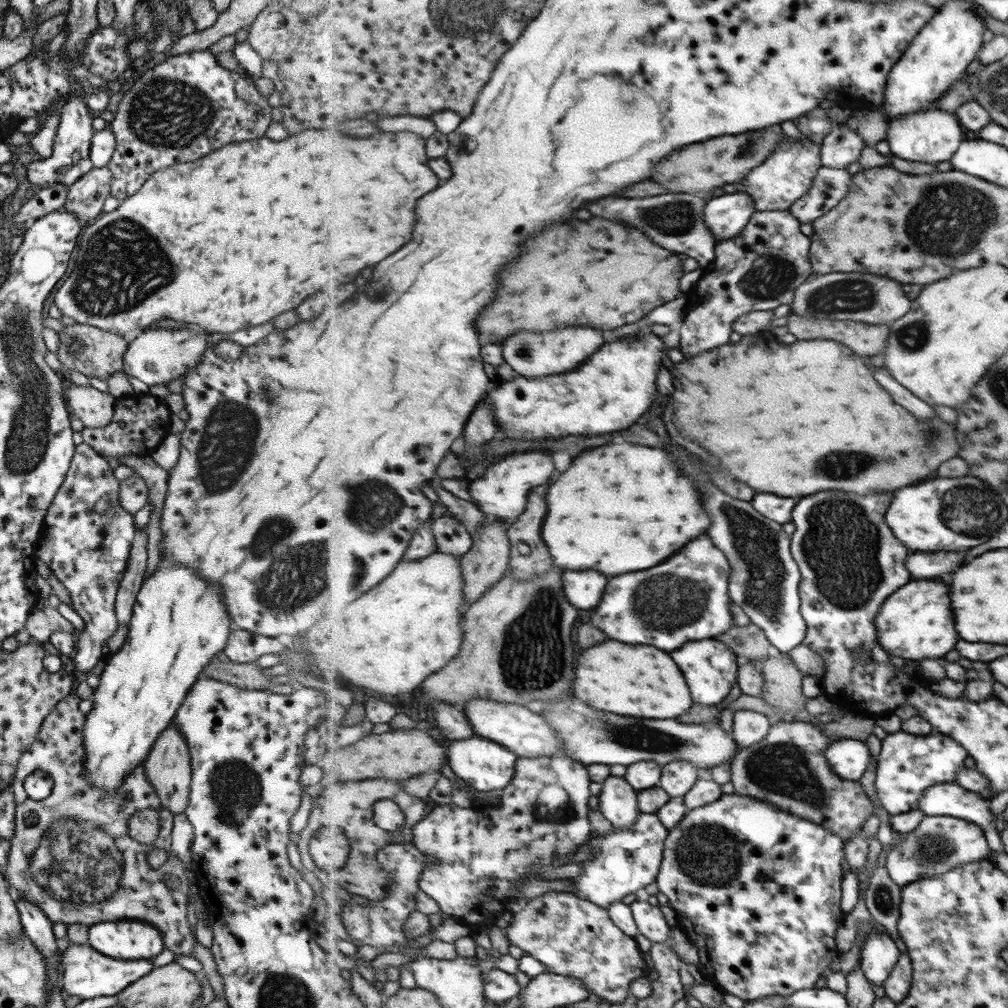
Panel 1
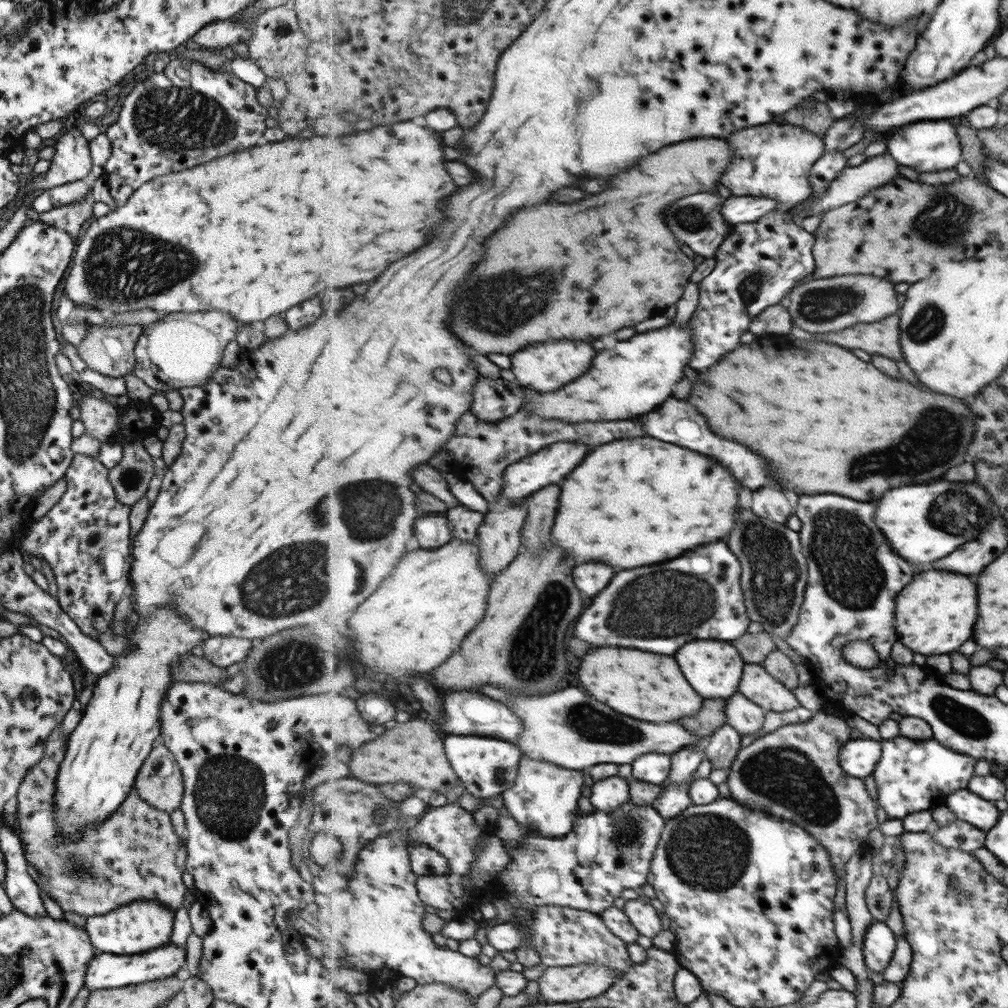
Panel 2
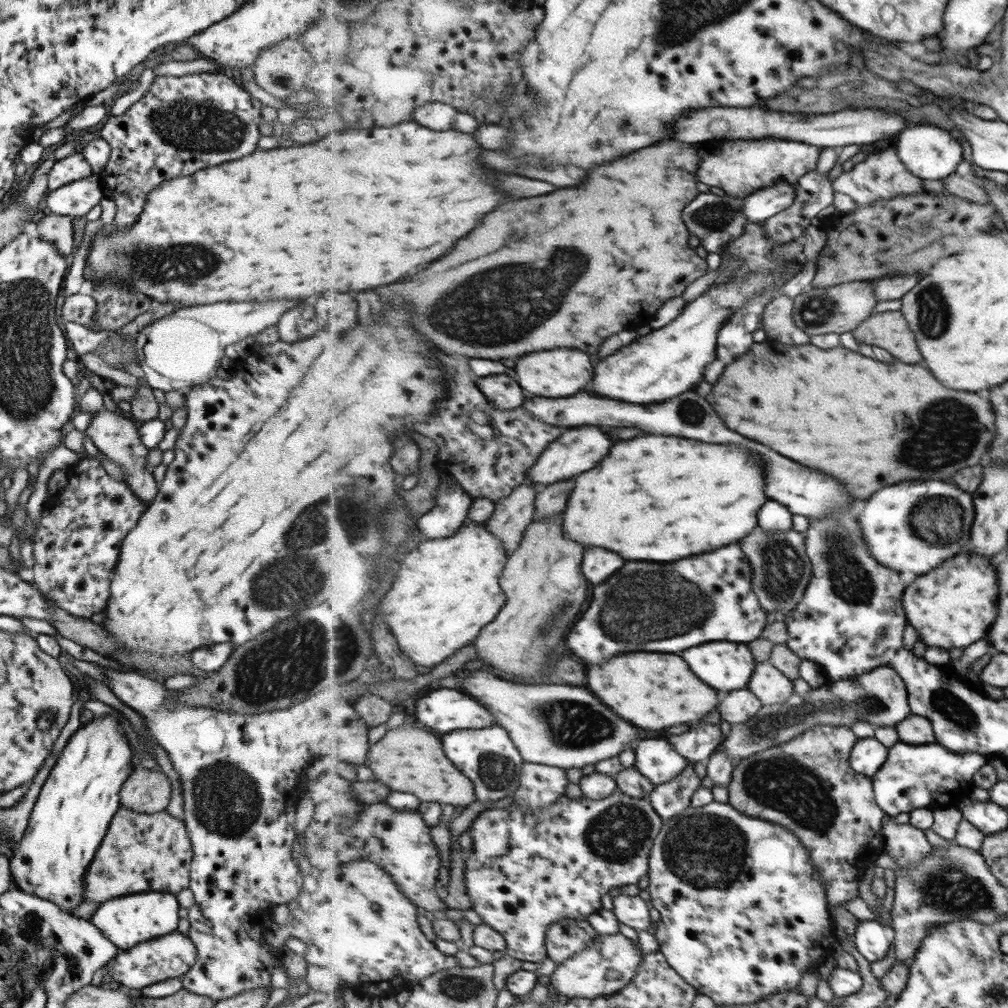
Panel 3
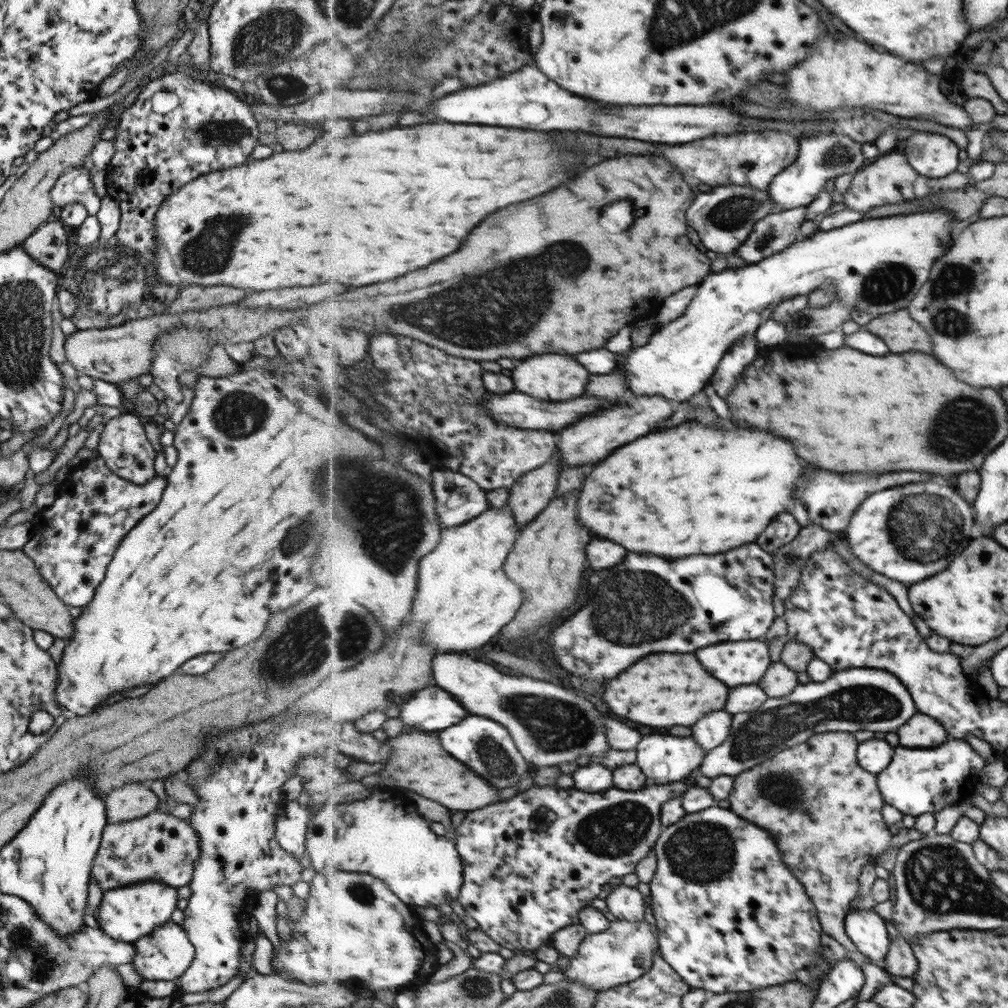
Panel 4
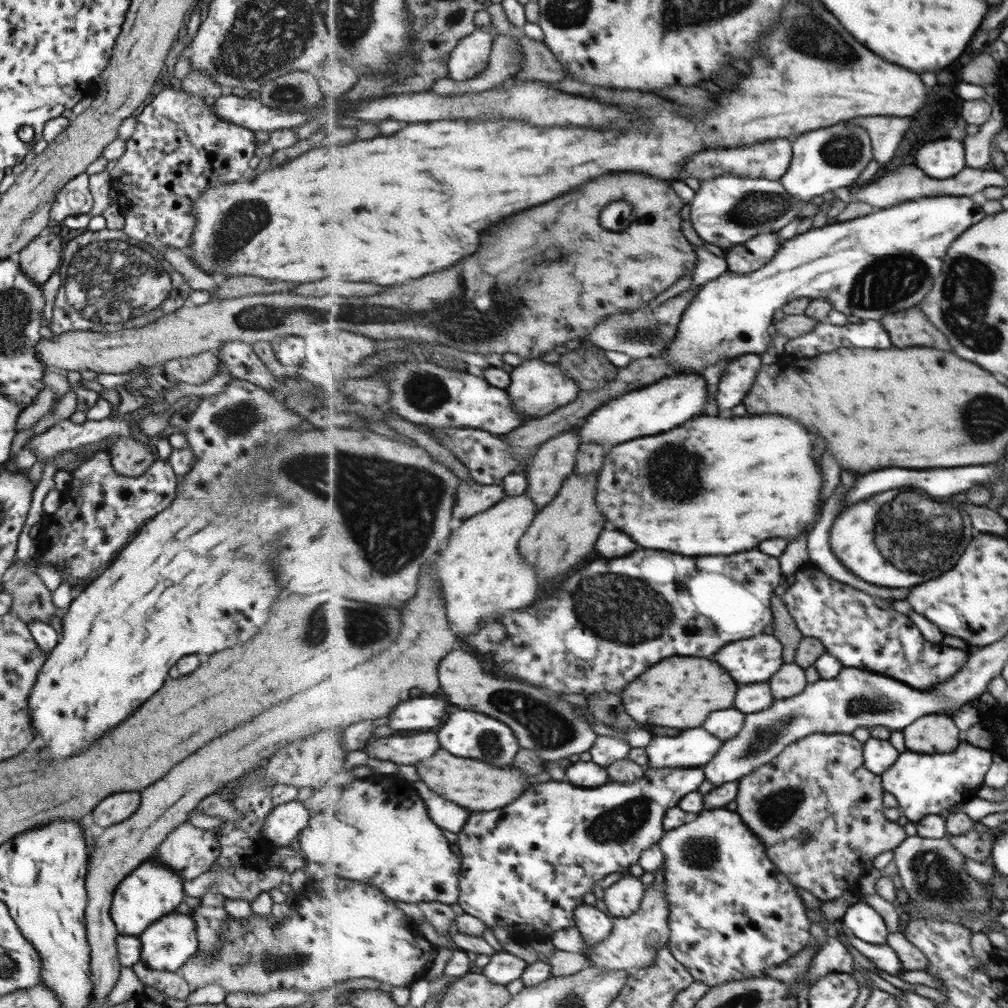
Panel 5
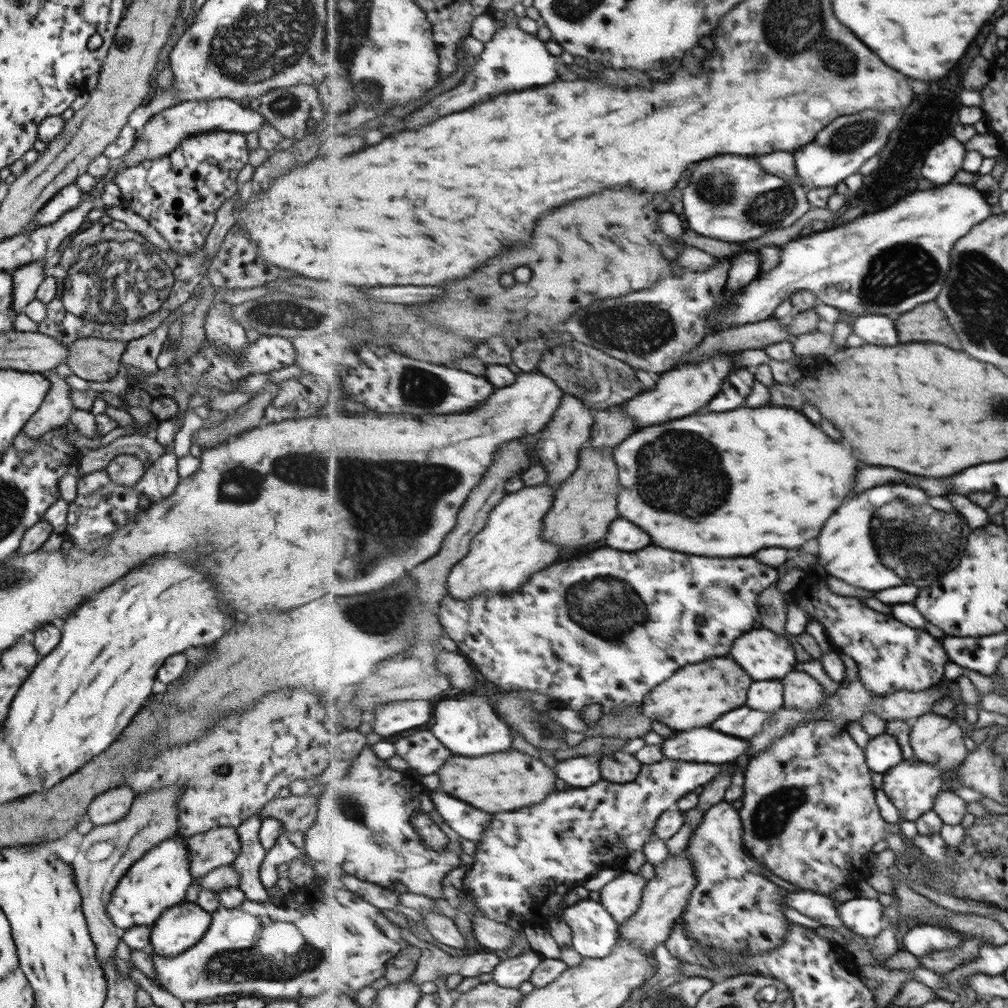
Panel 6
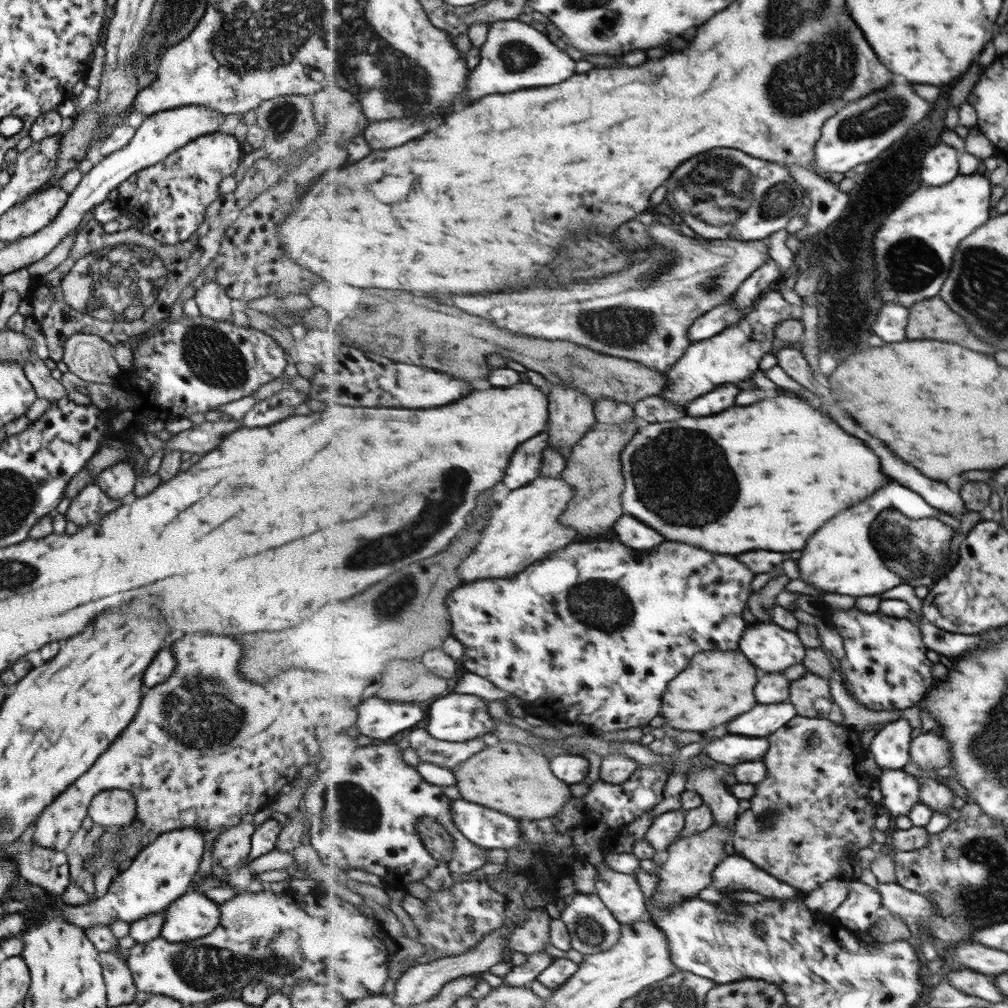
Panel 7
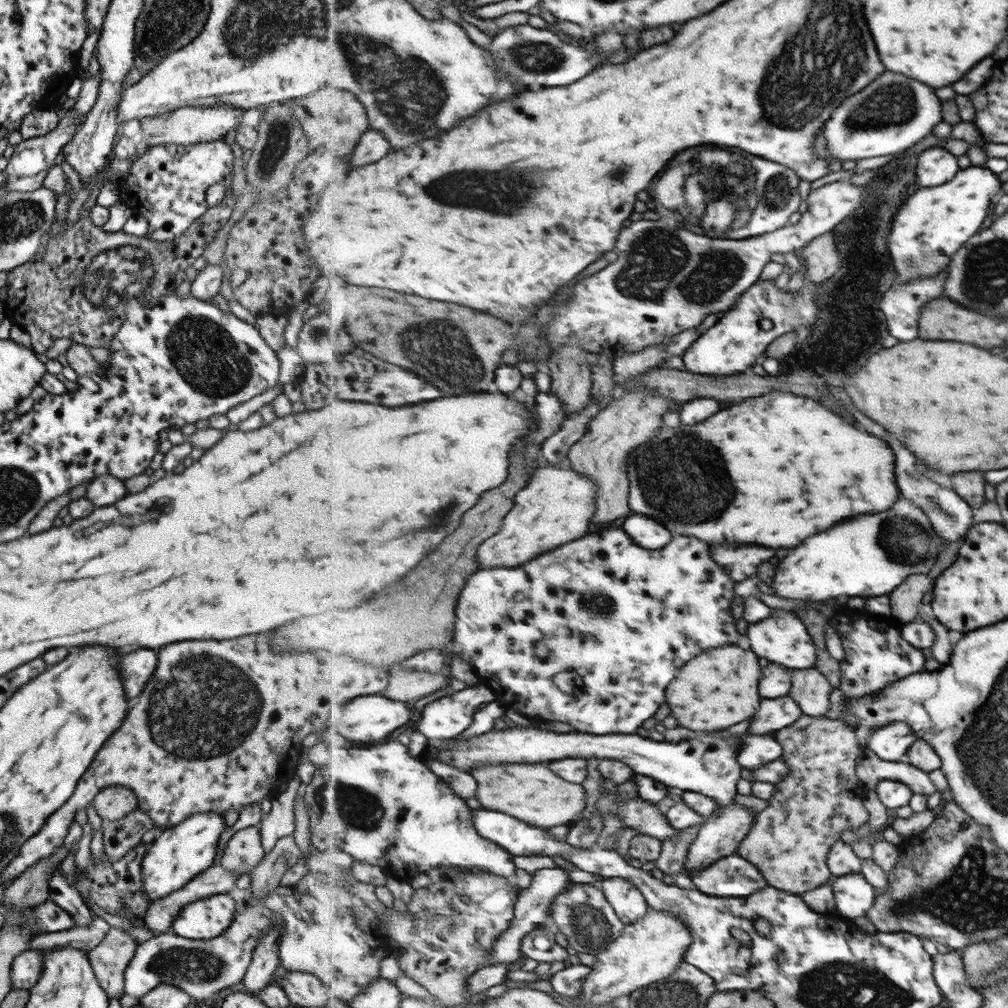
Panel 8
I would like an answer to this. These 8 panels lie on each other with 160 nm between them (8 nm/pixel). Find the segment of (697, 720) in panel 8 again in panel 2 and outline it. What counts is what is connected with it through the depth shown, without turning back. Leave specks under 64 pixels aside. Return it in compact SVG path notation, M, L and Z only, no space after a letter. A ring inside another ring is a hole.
M597 648L591 654L583 658L581 670L579 670L581 682L587 690L591 690L591 696L599 698L601 702L607 702L611 708L619 710L621 714L627 714L631 718L647 720L647 722L675 722L685 716L693 716L703 706L703 696L695 692L695 688L687 682L683 676L677 660L673 656L663 654L651 654L643 650L627 650L627 648Z

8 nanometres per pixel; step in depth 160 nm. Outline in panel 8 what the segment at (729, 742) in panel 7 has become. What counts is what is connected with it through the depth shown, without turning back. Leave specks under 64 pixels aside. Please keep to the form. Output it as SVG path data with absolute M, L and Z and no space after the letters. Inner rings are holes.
M749 736L743 744L743 754L739 754L739 764L751 772L773 763L783 757L783 746L777 738L769 736Z

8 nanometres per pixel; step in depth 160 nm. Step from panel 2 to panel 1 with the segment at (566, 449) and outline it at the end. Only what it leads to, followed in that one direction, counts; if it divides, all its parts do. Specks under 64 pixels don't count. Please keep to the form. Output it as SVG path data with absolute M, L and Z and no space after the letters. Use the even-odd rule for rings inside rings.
M542 451L525 452L519 454L507 454L505 458L490 466L483 474L480 474L469 485L469 494L483 512L493 513L497 521L515 524L527 508L527 496L535 486L547 484L557 466L551 454L543 454Z

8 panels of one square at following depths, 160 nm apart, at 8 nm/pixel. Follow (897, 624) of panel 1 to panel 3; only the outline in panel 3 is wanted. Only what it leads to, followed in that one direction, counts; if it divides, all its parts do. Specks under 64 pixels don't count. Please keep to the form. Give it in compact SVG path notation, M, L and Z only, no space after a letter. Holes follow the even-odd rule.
M967 552L959 558L951 558L939 570L917 578L903 595L908 622L919 628L919 636L927 646L967 648L983 640L995 620L997 576L993 562Z

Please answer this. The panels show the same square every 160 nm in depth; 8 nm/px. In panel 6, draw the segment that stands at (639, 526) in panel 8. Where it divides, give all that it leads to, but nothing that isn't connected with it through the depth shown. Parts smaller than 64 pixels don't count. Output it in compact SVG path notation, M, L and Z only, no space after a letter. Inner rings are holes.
M619 518L611 524L609 535L605 538L604 544L617 550L637 552L651 544L651 536L637 524L629 522L626 518Z

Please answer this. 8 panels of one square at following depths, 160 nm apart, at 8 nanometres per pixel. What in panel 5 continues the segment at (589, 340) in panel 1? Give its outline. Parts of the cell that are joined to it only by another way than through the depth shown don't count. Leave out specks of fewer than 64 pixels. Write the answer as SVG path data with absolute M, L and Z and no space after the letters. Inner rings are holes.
M529 358L523 366L513 370L513 384L509 386L507 392L511 396L514 409L522 414L522 418L531 420L547 416L558 408L571 404L579 397L582 388L574 378L569 378L556 363L548 364L541 362L541 359Z

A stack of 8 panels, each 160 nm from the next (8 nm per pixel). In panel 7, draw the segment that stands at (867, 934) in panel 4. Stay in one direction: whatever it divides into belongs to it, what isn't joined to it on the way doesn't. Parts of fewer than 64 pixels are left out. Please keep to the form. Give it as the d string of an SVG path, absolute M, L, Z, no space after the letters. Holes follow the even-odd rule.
M850 880L849 896L833 913L833 918L845 926L845 932L864 935L877 922L875 912L881 908L882 896L865 882Z

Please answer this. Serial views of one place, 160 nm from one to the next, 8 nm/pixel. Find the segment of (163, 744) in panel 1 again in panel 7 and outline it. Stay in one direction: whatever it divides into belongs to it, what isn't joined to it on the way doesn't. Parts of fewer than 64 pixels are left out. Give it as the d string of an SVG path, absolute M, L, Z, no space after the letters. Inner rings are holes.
M103 790L91 798L86 815L107 828L129 825L136 816L135 800L126 790Z

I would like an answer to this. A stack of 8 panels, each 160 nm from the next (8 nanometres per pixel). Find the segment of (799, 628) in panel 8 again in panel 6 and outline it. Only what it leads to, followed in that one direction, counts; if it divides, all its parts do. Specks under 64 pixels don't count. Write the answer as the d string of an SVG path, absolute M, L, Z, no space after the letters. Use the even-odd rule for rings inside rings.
M765 627L743 634L731 654L755 680L782 680L799 663L791 639Z

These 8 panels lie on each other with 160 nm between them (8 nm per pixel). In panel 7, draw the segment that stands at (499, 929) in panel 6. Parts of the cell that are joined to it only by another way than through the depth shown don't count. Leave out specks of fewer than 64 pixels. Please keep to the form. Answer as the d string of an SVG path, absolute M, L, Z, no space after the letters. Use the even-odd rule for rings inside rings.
M545 907L535 908L528 913L526 921L512 930L508 938L509 946L513 951L524 955L545 953L551 942L552 919Z

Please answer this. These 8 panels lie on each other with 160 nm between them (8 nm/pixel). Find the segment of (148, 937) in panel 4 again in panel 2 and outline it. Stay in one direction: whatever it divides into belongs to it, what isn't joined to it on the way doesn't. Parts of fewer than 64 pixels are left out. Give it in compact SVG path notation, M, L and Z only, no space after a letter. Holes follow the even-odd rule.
M167 943L153 950L139 954L109 954L99 953L91 958L85 969L84 986L89 991L95 989L119 988L129 985L139 985L143 982L162 980L174 975L185 964L185 949Z

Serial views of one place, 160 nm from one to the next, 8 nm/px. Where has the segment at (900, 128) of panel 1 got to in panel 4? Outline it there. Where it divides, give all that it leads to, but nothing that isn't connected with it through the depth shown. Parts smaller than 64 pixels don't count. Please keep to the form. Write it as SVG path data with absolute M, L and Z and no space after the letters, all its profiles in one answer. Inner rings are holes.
M919 132L907 140L907 158L918 173L929 178L943 178L958 170L965 154L947 136Z

